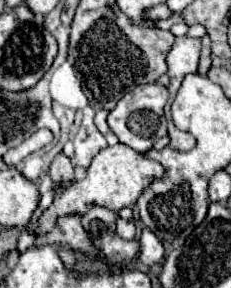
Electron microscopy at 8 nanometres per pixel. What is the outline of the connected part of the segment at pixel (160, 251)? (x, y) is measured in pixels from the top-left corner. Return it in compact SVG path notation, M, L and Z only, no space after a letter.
M142 229L140 237L138 237L138 243L140 243L138 259L144 265L156 265L164 257L164 247L162 247L160 239L150 229Z

